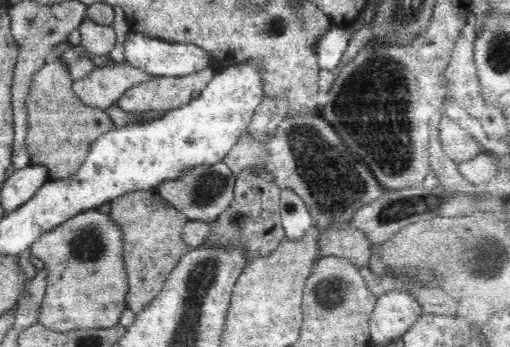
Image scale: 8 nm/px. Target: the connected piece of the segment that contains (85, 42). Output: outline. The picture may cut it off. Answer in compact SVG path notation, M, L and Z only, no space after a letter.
M86 17L81 25L80 45L93 55L109 55L115 47L115 30L111 25L101 25Z

